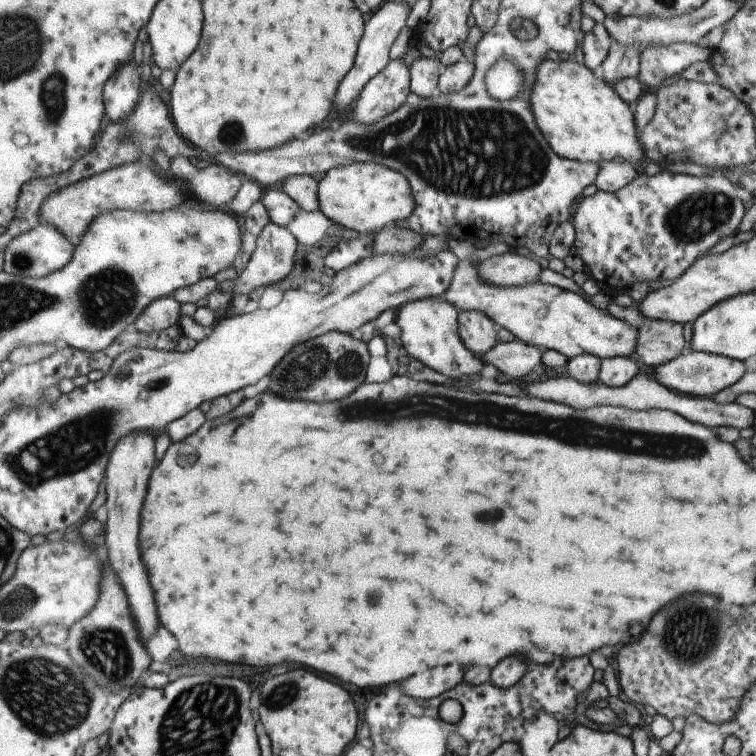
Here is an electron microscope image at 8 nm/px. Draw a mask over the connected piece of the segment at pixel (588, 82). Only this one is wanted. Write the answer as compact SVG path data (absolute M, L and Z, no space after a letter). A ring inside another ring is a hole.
M562 57L558 62L545 59L535 68L535 80L529 94L529 107L537 129L545 138L546 144L557 157L579 162L597 163L622 158L631 164L643 159L639 132L633 122L633 112L629 106L613 92L613 88L591 72L583 64L577 64L572 57Z

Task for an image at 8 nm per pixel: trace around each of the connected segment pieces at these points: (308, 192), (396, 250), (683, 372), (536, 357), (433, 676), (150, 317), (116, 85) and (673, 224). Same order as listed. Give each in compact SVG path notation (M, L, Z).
M306 175L289 176L279 186L299 209L305 211L318 210L317 179Z
M387 226L371 235L371 254L399 254L399 256L405 256L413 248L420 247L424 237L404 228Z
M684 350L677 358L665 362L665 364L659 364L651 370L646 370L655 382L659 382L661 386L665 386L669 390L691 397L713 397L723 388L727 388L727 386L731 386L740 380L743 372L745 372L744 366L744 362L732 360L725 356Z
M522 341L507 343L495 342L487 352L479 355L479 360L493 368L509 375L513 379L519 379L527 372L531 372L537 364L541 364L541 352L543 350L530 346Z
M457 666L431 668L423 674L415 674L415 676L409 676L407 680L403 680L405 696L417 700L436 698L439 694L443 694L461 683L461 676L463 676L463 670Z
M171 295L149 302L139 316L135 318L133 322L135 329L142 334L153 332L158 334L178 320L179 306Z
M127 62L117 72L113 78L109 78L103 86L102 100L104 107L104 117L109 122L119 122L127 120L129 114L133 112L137 100L139 100L139 83L141 70L135 66L134 62Z
M664 170L659 174L655 174L655 176L645 176L645 174L637 175L630 184L627 184L624 188L621 188L616 192L597 191L593 196L587 196L587 198L581 197L579 199L574 206L570 219L575 232L575 242L573 242L572 253L574 256L579 256L588 278L596 281L597 276L607 276L607 278L615 276L617 282L619 282L619 288L621 288L621 284L673 280L681 276L681 274L683 274L683 272L685 272L685 270L697 260L697 258L703 256L703 254L717 244L721 238L727 238L727 236L735 234L738 225L745 214L744 210L741 200L735 196L734 186L720 175L713 175L713 177L710 178L709 176L705 176L705 178L699 176L699 178L697 178L697 176L674 174Z

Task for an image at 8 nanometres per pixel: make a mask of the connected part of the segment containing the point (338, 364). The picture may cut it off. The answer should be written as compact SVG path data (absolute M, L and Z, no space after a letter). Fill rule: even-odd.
M330 331L291 348L269 374L271 383L266 390L291 400L323 403L345 400L364 383L370 358L366 344L361 340L354 340L338 331Z

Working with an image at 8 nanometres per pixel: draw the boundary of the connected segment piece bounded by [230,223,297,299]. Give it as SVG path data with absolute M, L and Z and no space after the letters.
M268 223L255 237L255 248L247 260L244 270L233 281L231 299L234 295L249 294L258 286L274 286L277 282L283 280L291 272L293 267L293 258L297 249L297 240L287 232L286 227L279 227Z

